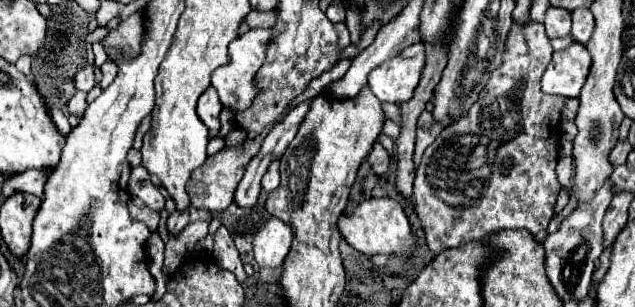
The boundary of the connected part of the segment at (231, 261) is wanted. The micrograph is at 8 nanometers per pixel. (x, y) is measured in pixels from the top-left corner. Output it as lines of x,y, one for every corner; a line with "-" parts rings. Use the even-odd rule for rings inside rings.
221,225
215,233
215,249
213,249
213,257
217,259
217,263
225,269
229,269
231,273
235,273
237,281
243,283
247,279
247,273
243,269
243,261
239,257
239,251
233,243
231,233

